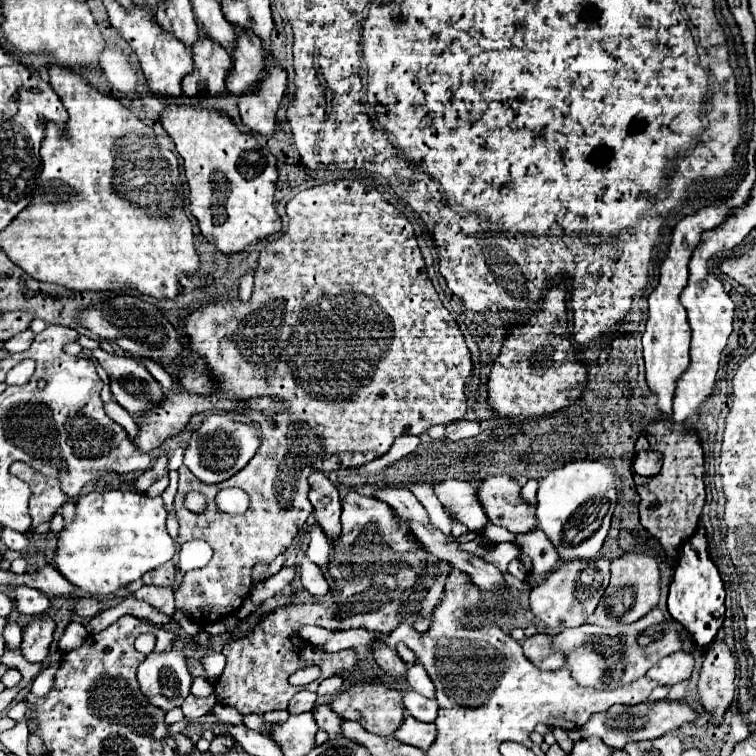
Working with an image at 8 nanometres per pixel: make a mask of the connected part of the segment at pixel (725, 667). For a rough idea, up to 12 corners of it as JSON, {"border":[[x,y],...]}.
{"border":[[724,642],[704,654],[698,696],[712,726],[734,700],[734,656]]}

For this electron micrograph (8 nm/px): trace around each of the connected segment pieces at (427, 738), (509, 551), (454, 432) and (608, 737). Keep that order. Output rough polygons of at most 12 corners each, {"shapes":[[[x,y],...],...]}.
{"shapes":[[[412,716],[394,732],[404,744],[428,750],[436,738],[436,726]],[[512,542],[490,544],[484,560],[506,572],[508,562],[520,556]],[[458,420],[446,426],[448,440],[464,440],[480,432],[480,422]],[[682,700],[612,706],[580,736],[610,748],[654,740],[694,720]]]}

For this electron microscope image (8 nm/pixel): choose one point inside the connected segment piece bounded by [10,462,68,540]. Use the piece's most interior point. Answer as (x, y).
(46, 495)

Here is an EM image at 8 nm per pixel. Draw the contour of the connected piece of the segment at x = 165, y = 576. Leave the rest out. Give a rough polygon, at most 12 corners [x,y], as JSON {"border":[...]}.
{"border":[[174,562],[162,564],[148,572],[146,586],[174,586]]}

